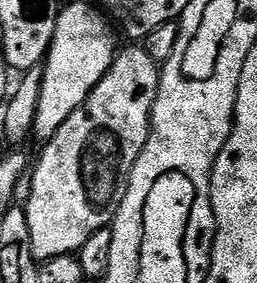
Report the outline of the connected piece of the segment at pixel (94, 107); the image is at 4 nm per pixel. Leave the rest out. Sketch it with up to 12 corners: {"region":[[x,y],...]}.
{"region":[[120,48],[29,177],[36,262],[114,221],[160,66]]}

